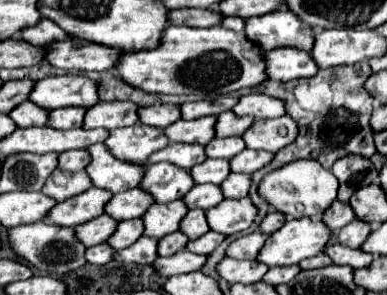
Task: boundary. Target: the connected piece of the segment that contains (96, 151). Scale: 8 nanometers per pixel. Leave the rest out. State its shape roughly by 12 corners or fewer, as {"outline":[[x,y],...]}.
{"outline":[[105,143],[87,151],[95,187],[119,193],[137,187],[143,165],[113,157]]}

